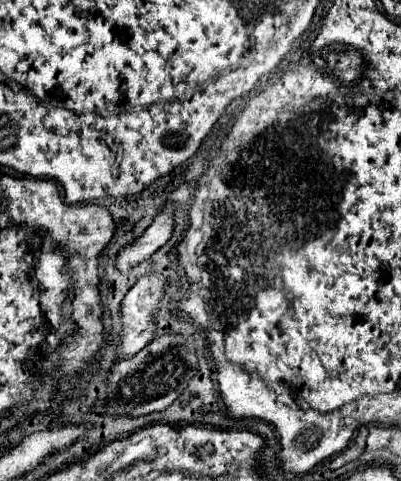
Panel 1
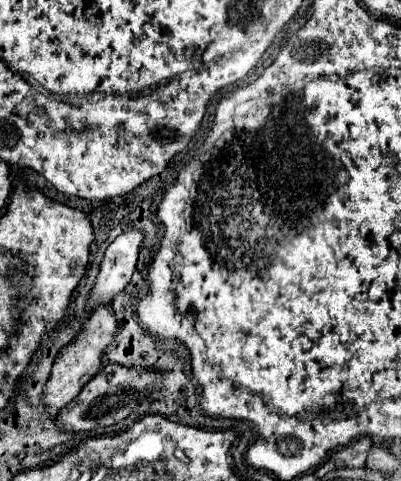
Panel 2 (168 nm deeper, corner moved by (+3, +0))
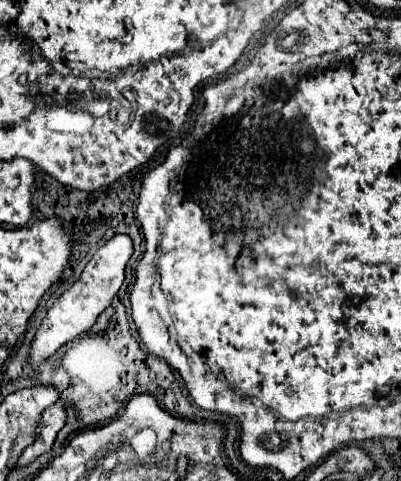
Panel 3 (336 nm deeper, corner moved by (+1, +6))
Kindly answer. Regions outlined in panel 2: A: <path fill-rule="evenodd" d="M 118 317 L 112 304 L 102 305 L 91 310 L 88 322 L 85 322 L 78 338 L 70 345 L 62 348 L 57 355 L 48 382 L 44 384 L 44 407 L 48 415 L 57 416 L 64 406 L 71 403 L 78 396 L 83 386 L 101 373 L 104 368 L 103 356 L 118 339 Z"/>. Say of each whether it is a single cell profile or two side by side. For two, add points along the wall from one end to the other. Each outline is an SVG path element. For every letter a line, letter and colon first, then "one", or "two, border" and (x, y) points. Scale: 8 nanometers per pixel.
A: one

